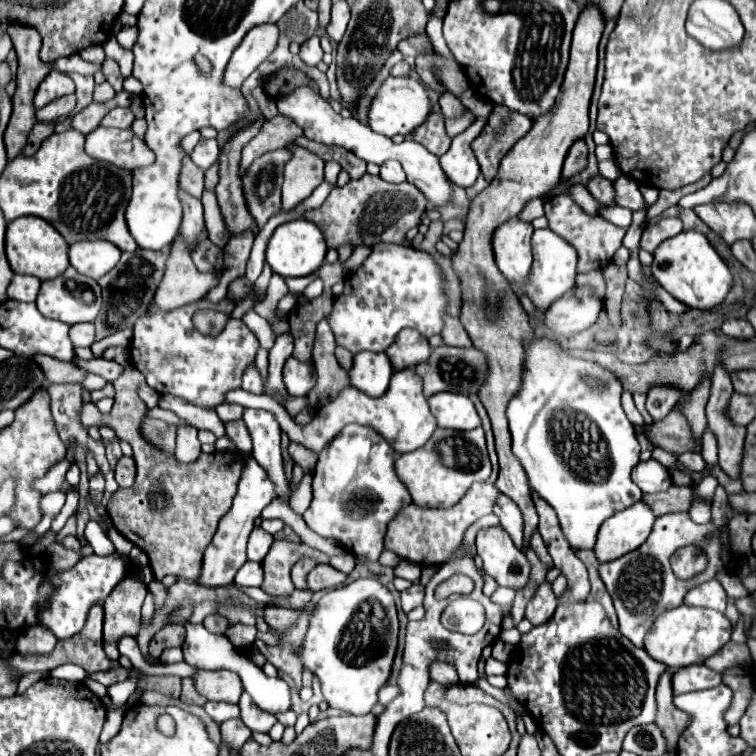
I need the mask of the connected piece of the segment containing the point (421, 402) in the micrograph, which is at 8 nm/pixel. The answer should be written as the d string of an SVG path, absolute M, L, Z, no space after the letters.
M402 369L402 371L392 373L388 391L382 397L376 397L376 399L364 395L362 391L358 391L354 387L346 387L344 391L340 391L340 395L334 401L330 401L324 407L316 409L314 419L308 425L294 423L294 419L276 401L272 401L272 397L268 397L268 395L252 395L244 389L234 389L234 391L226 393L224 403L240 403L244 407L256 407L256 409L272 411L276 415L282 431L290 437L290 441L302 443L304 447L308 447L316 453L328 441L332 441L342 431L342 427L346 427L348 423L358 423L358 425L372 427L374 431L378 431L392 445L392 449L396 453L408 453L408 451L420 449L428 441L428 437L432 437L432 433L436 429L436 419L432 417L432 413L428 409L428 403L426 403L426 397L422 395L422 379L414 373L414 369Z

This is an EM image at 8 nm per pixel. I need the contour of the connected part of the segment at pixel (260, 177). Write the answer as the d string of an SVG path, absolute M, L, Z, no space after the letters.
M286 147L268 151L254 159L244 177L244 195L248 209L258 227L262 227L272 215L282 211L280 205L280 185L286 161L292 157L292 151Z

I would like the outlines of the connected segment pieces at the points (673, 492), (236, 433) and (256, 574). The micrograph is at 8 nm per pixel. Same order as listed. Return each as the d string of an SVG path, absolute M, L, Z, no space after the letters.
M670 485L668 491L656 495L642 495L642 501L652 509L654 515L666 515L672 511L688 511L692 503L692 487Z
M242 419L224 423L224 429L226 429L226 435L236 443L238 451L242 451L242 453L250 453L252 451L252 439L250 439L248 427L246 427L246 423Z
M246 561L239 569L235 583L247 587L260 587L263 581L263 569L261 563Z

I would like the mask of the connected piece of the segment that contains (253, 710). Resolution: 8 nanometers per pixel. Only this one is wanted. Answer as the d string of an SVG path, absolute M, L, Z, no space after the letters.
M244 691L240 697L240 711L242 711L242 721L246 727L250 727L252 731L260 731L260 733L268 733L270 727L276 723L276 717L272 713L260 711L256 707L256 703L252 701L252 697Z

